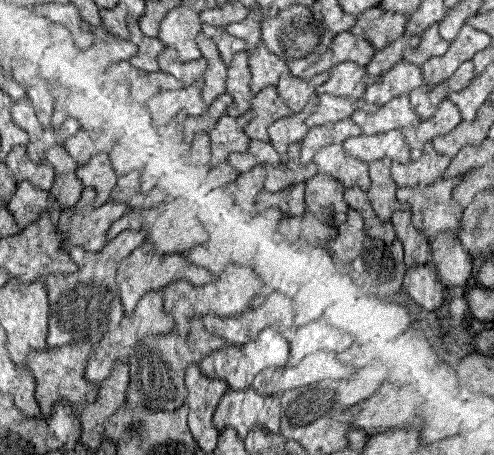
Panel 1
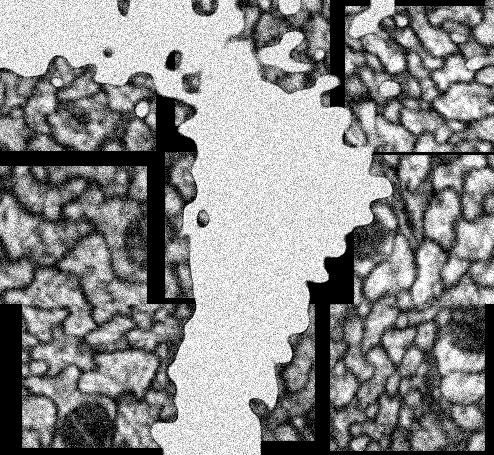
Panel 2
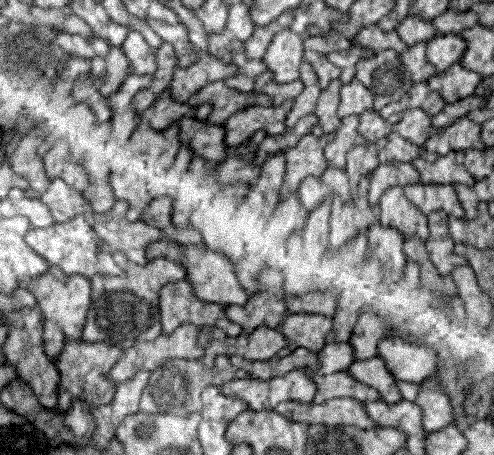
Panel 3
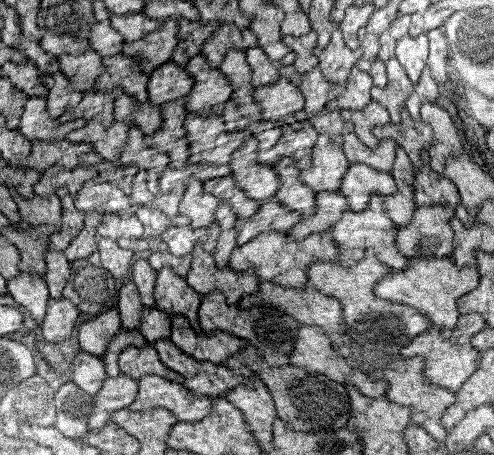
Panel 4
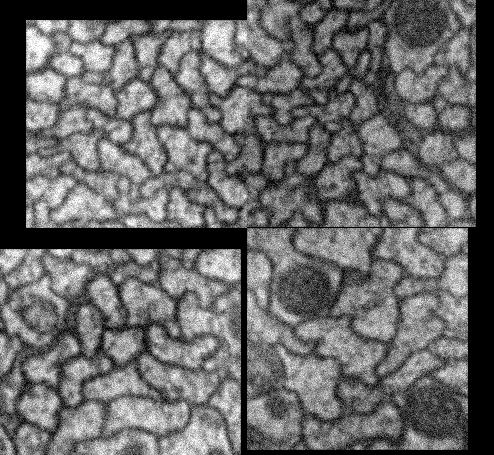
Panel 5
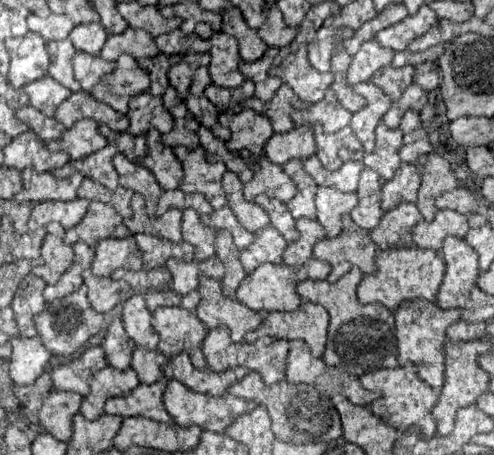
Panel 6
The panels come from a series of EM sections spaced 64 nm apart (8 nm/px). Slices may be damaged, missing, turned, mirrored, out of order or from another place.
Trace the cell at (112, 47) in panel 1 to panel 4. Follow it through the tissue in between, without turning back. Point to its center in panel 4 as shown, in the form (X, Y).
(336, 62)

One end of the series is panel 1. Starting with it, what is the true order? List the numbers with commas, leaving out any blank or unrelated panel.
1, 3, 6, 2, 5, 4

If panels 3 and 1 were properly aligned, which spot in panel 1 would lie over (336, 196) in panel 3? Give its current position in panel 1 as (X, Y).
(265, 163)

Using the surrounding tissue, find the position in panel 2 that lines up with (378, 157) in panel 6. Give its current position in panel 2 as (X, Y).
(379, 425)

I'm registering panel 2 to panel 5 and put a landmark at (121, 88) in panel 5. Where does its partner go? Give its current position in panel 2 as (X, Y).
(307, 26)

